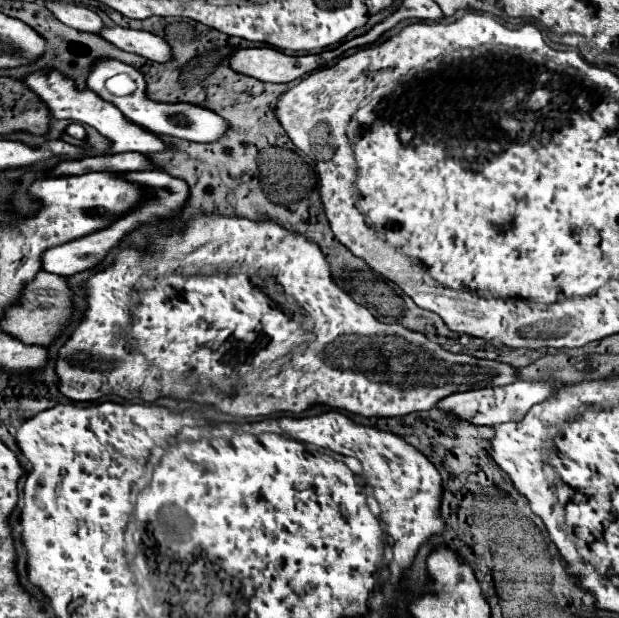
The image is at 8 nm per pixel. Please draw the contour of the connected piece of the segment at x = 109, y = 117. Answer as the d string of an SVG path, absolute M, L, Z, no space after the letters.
M35 72L31 76L25 78L25 84L49 106L51 114L55 118L69 118L69 120L75 120L75 122L81 122L81 124L89 124L93 128L97 128L103 136L107 136L111 140L111 148L109 152L115 154L115 152L143 152L143 154L155 154L155 152L163 152L167 148L171 148L167 142L163 142L159 136L151 134L149 130L133 124L133 122L127 122L123 118L123 114L111 106L109 102L101 100L95 92L91 92L89 88L85 90L77 90L73 86L73 82L65 76L61 76L59 72Z

